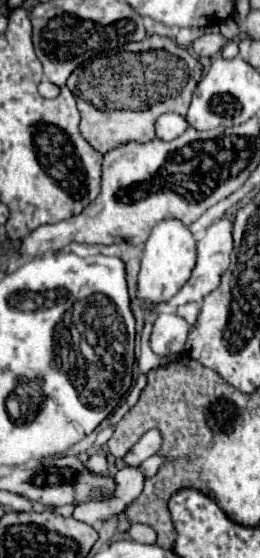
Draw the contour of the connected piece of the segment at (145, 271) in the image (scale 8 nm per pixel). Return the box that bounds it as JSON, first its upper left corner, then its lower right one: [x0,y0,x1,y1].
[139,219,197,307]

